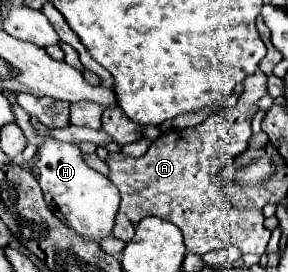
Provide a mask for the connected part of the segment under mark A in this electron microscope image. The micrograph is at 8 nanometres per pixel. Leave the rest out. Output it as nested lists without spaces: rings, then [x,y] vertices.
[[[256,69],[244,79],[244,91],[238,103],[230,109],[210,115],[204,123],[188,129],[176,129],[162,133],[142,157],[128,157],[122,153],[110,155],[108,179],[118,187],[122,201],[116,215],[114,237],[130,241],[134,237],[136,225],[148,217],[156,215],[174,223],[182,235],[184,245],[190,253],[204,255],[214,249],[238,247],[242,253],[262,255],[270,241],[272,231],[264,227],[262,209],[236,209],[226,193],[226,179],[220,171],[248,149],[248,139],[252,135],[248,117],[254,113],[256,101],[266,95],[266,75]]]

